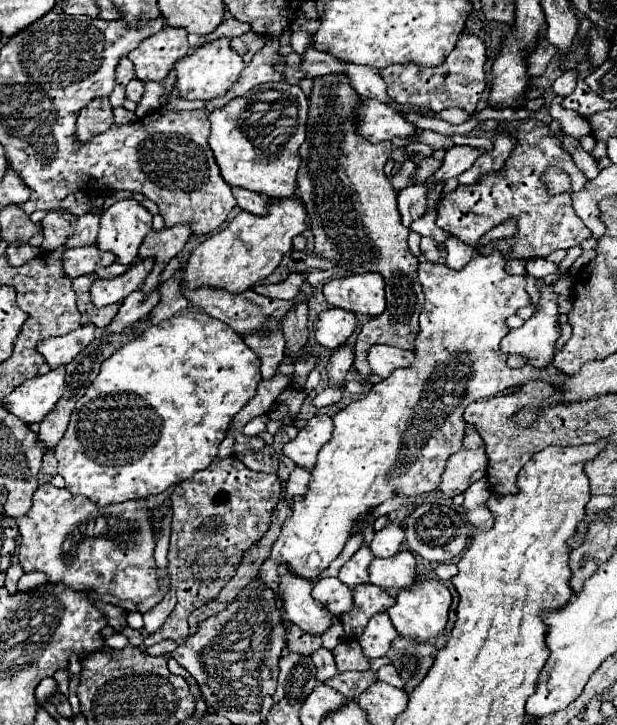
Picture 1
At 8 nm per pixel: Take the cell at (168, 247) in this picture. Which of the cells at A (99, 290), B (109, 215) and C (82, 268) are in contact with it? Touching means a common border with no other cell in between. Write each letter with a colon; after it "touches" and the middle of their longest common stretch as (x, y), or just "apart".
A: touches (151, 268)
B: touches (141, 244)
C: apart

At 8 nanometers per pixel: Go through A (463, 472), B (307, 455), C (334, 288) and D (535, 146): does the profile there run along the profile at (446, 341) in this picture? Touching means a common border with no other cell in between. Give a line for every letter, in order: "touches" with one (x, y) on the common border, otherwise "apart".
A: touches (445, 466)
B: touches (323, 444)
C: apart
D: touches (502, 251)

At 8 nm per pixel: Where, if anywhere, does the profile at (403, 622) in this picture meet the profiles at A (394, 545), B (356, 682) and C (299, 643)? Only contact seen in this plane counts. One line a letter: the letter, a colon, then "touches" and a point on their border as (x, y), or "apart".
A: apart
B: apart
C: apart

